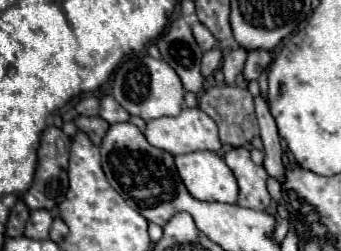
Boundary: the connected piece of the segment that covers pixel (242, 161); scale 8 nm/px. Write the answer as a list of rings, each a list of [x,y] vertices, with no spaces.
[[[234,147],[224,155],[226,165],[234,171],[240,187],[238,205],[264,211],[270,205],[270,193],[266,191],[266,169],[252,163],[250,151],[246,147]]]

